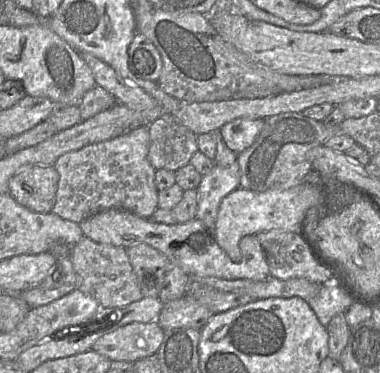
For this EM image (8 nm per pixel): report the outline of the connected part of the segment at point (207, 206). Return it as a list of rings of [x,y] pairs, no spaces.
[[[238,162],[226,167],[215,164],[211,172],[203,176],[197,189],[196,219],[209,227],[214,227],[222,200],[238,188],[240,188]]]

